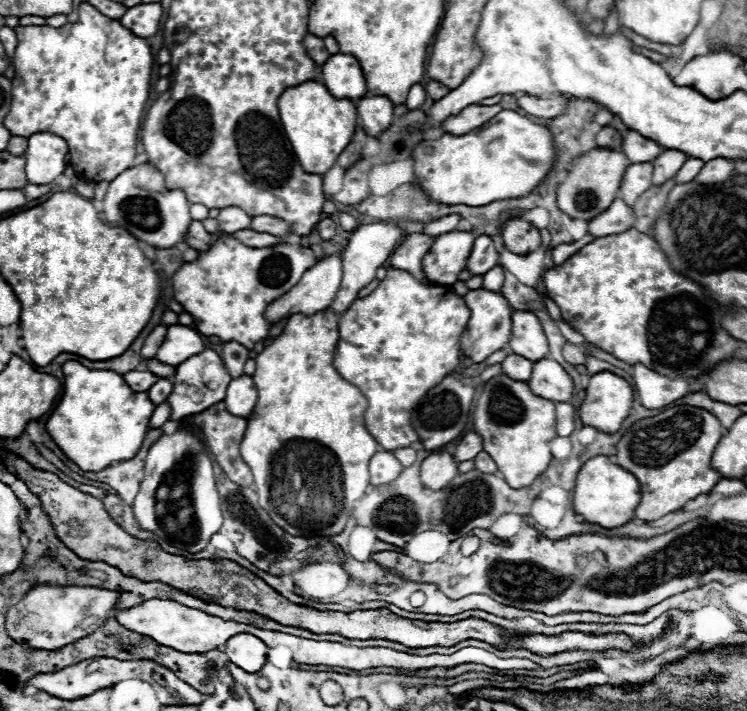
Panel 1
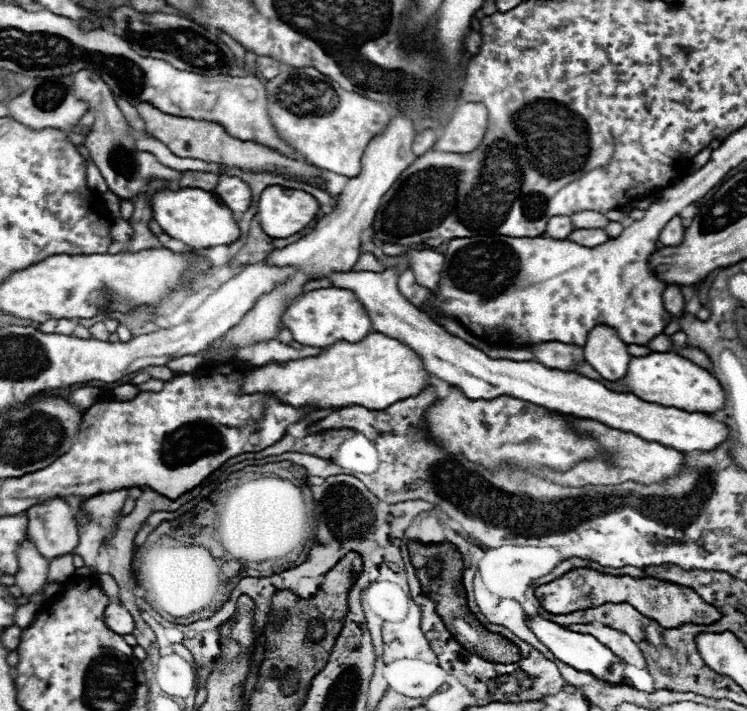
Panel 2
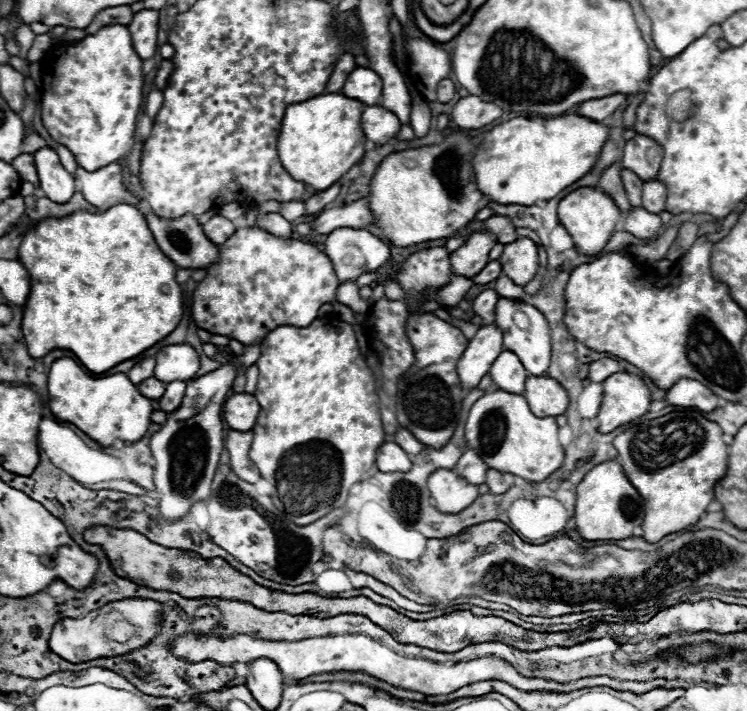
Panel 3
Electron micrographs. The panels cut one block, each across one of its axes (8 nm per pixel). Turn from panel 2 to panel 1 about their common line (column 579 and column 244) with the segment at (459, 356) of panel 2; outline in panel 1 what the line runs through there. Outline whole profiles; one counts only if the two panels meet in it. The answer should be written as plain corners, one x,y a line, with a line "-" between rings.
242,374
240,378
234,378
230,384
228,384
228,392
226,392
226,406
228,406
228,412
236,414
236,416
250,416
254,406
256,406
256,388
254,388
254,380
252,376
246,376

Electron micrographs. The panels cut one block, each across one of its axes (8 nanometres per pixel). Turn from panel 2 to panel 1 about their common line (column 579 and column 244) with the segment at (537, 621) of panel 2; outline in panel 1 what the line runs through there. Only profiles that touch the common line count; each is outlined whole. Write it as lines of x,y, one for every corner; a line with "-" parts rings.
236,634
226,642
224,652
228,654
230,662
240,666
242,670
256,672
266,662
268,646
260,638
256,638
252,634

